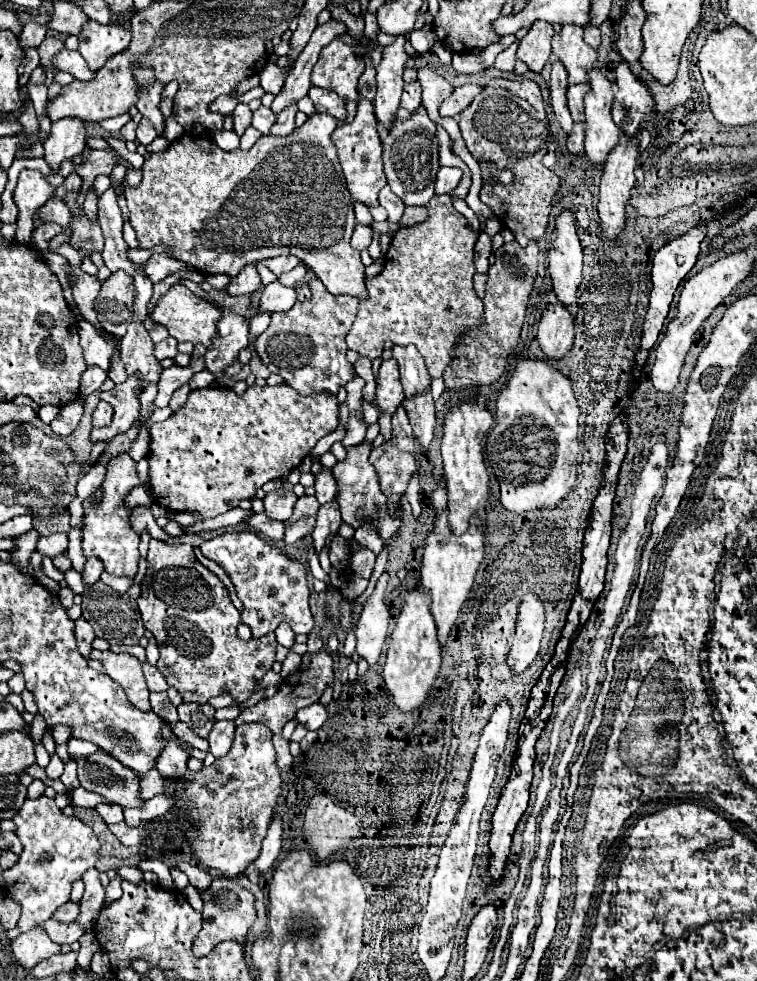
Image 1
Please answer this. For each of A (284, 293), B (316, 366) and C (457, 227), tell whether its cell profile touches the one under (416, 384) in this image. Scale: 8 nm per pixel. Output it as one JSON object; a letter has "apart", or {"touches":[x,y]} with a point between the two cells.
{"A":"apart","B":"apart","C":{"touches":[420,354]}}

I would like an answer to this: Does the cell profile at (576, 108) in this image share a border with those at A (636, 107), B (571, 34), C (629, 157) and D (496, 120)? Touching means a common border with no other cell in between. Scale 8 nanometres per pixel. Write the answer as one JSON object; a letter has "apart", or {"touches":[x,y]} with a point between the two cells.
{"A":"apart","B":{"touches":[578,83]},"C":"apart","D":"apart"}

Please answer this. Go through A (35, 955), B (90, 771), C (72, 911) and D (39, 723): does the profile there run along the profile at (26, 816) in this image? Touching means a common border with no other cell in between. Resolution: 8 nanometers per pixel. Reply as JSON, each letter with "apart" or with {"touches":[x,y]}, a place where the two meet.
{"A":{"touches":[32,927]},"B":"apart","C":{"touches":[59,907]},"D":"apart"}

